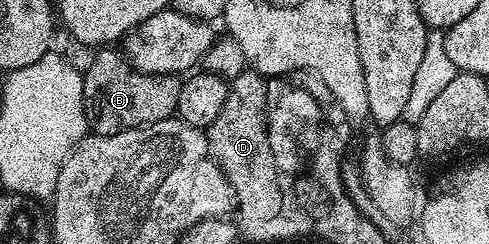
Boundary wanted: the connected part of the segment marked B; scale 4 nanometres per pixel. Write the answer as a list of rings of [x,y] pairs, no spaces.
[[[100,49],[83,68],[84,112],[93,135],[113,135],[149,127],[176,115],[181,80],[174,75],[151,75],[134,69],[116,49]]]

